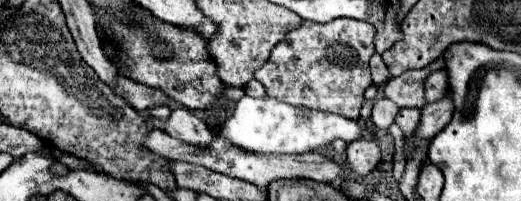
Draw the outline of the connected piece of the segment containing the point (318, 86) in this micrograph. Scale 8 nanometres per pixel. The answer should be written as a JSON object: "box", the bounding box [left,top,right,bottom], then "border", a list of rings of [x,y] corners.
{"box":[256,19,376,119],"border":[[[332,19],[328,23],[302,21],[298,29],[286,33],[284,39],[272,49],[270,59],[264,63],[262,69],[256,71],[256,79],[266,87],[268,95],[280,101],[336,113],[348,119],[358,119],[360,107],[364,103],[364,91],[372,85],[368,61],[374,55],[374,33],[376,29],[372,25],[356,19]]]}

